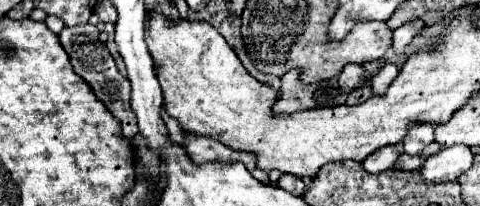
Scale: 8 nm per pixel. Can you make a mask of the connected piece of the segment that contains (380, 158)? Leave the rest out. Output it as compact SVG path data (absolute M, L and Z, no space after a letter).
M390 144L390 146L386 146L386 148L380 148L378 152L372 152L362 164L364 164L364 170L366 170L366 172L378 174L378 172L382 172L382 170L392 168L398 156L400 156L398 146Z

